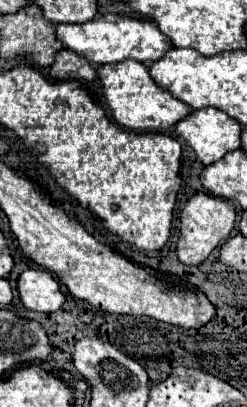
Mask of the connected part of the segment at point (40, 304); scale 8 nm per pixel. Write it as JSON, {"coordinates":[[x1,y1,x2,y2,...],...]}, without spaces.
{"coordinates":[[26,269,18,277,18,293,26,309,40,313,54,313,66,301,58,279,42,269]]}

